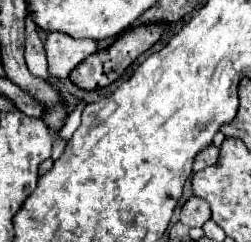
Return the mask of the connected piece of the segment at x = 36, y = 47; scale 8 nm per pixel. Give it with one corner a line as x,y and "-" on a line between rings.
28,16
26,18
26,52
24,52
24,58
26,58
26,66
28,70
38,76
38,78
44,78
48,80
48,64
46,64
46,52
44,52
44,44
42,40
38,38
38,32
36,32
36,24
32,22
32,18

